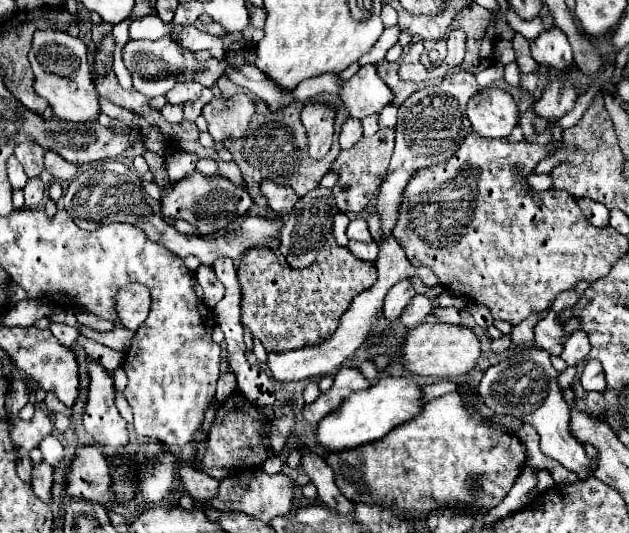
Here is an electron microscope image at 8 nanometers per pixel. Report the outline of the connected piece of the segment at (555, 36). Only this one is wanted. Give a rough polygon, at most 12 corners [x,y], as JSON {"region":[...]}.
{"region":[[558,27],[542,31],[532,57],[556,69],[572,65],[572,47]]}

